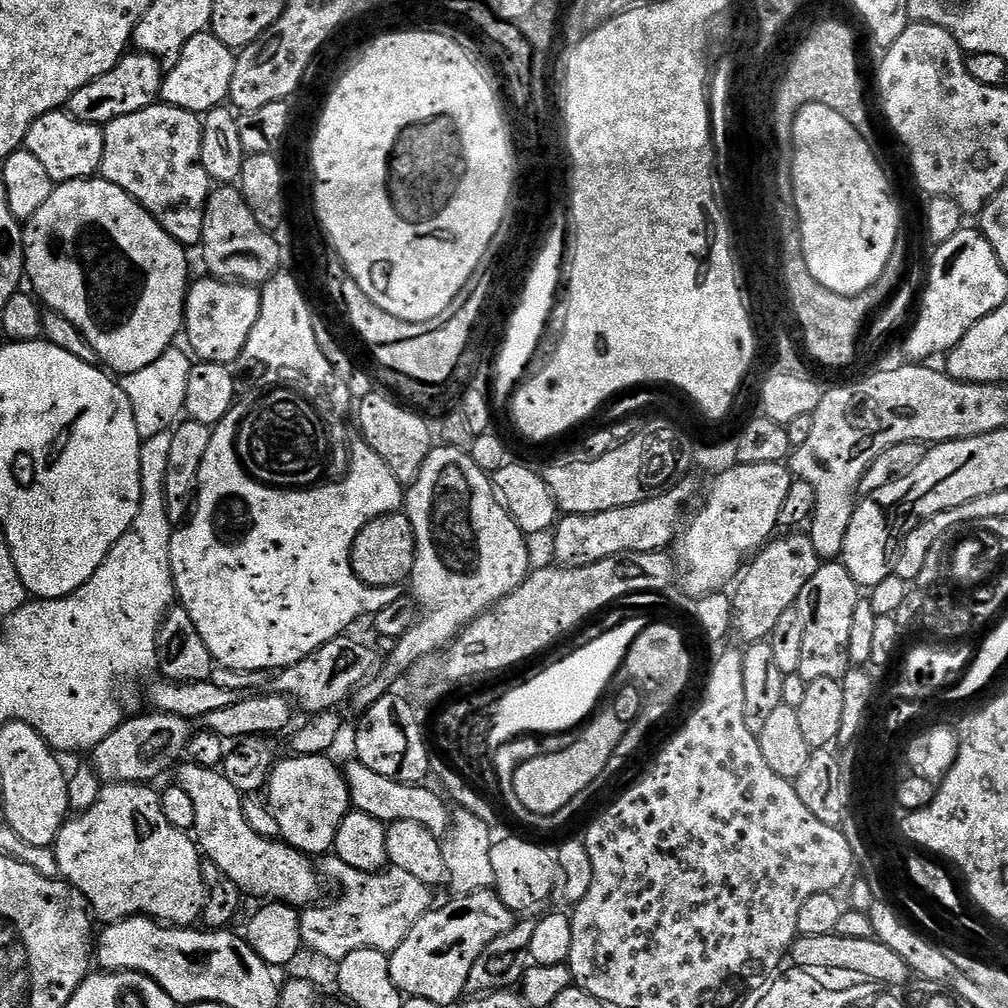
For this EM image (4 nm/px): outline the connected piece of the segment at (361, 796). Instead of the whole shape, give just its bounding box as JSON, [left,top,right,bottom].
[342,762,453,837]

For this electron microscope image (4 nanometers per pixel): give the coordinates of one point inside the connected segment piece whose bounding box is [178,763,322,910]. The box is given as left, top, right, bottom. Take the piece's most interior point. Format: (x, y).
(272, 869)

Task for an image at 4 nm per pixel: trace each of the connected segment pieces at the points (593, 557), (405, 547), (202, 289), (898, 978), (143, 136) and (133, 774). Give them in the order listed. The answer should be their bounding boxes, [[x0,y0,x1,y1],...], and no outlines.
[[552,478,695,568],[351,512,416,588],[184,276,261,366],[790,934,910,990],[99,106,210,244],[90,710,189,785]]

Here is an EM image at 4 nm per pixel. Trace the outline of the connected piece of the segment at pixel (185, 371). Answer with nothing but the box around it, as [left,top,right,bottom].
[119,346,193,440]

